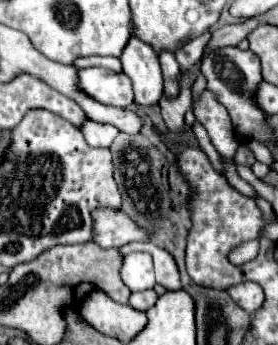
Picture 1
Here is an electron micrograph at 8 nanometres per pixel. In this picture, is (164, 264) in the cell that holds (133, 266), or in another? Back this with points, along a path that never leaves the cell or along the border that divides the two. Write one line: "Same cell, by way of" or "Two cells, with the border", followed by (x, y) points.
Two cells, with the border (124, 257), (127, 256), (127, 254), (130, 254), (131, 252), (147, 251), (152, 256), (154, 262), (154, 273), (156, 276), (157, 284)

